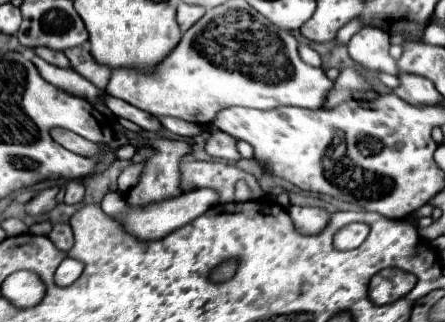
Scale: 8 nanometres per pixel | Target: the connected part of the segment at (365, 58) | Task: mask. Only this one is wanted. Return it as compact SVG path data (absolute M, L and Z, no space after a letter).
M361 28L347 44L349 56L371 72L387 72L397 76L397 64L389 56L389 36L377 28Z

